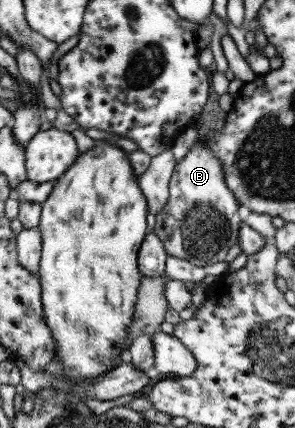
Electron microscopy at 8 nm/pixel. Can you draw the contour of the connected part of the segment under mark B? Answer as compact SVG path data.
M200 138L185 158L175 164L168 182L168 197L161 213L155 215L153 233L162 242L166 256L186 260L193 266L207 266L224 260L224 256L238 239L242 222L237 215L238 200L226 187L224 174Z

